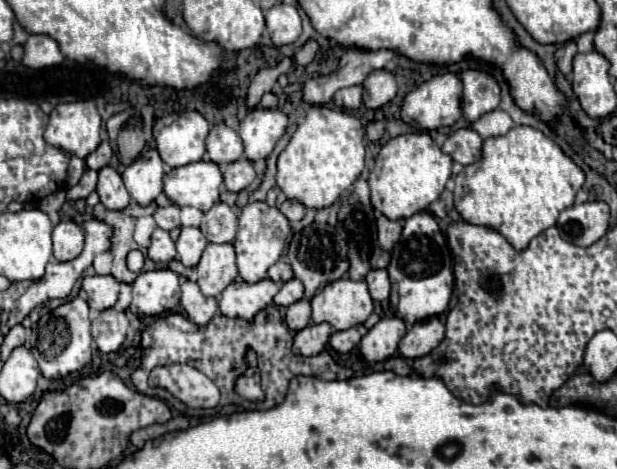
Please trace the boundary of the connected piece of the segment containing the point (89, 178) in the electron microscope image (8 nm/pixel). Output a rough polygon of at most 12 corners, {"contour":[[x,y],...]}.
{"contour":[[86,169],[80,183],[68,189],[68,201],[86,199],[98,181],[98,172]]}

